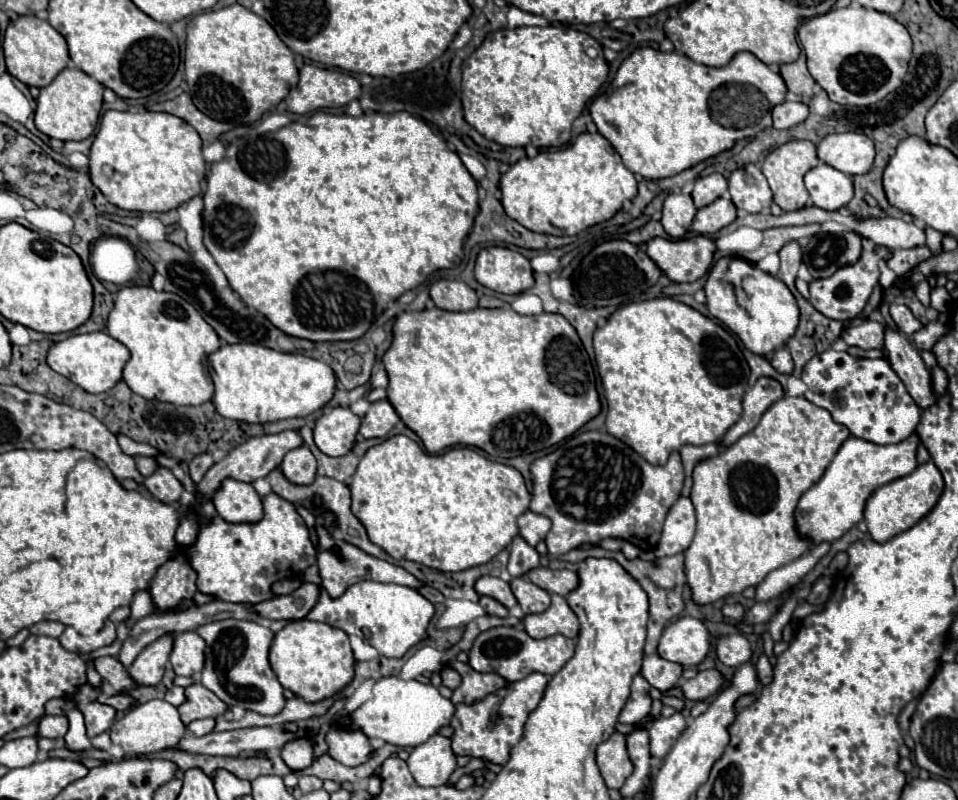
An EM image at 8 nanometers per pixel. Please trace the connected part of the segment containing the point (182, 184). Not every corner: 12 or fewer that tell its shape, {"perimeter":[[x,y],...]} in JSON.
{"perimeter":[[105,111],[89,175],[127,211],[201,193],[201,137],[169,113]]}

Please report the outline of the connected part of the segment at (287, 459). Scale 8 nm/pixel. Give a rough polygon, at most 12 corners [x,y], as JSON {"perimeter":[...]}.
{"perimeter":[[305,445],[283,457],[289,483],[309,485],[317,461]]}

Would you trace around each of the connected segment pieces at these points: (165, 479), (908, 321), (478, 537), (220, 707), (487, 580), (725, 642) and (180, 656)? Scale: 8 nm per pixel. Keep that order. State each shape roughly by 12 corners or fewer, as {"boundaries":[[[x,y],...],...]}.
{"boundaries":[[[165,467],[145,479],[145,489],[161,503],[179,503],[183,485]],[[907,305],[889,307],[899,331],[911,337],[923,325]],[[393,435],[351,511],[397,561],[463,571],[519,533],[517,469]],[[201,683],[185,689],[181,721],[217,717],[227,705]],[[485,575],[477,581],[479,595],[489,595],[507,609],[517,605],[509,583]],[[739,633],[719,639],[717,659],[739,667],[751,659],[749,641]],[[177,633],[169,661],[177,675],[199,673],[205,641]]]}

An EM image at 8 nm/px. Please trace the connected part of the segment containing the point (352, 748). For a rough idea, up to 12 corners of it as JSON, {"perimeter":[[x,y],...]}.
{"perimeter":[[333,727],[331,757],[347,767],[365,763],[373,751],[361,731]]}

